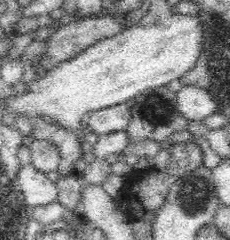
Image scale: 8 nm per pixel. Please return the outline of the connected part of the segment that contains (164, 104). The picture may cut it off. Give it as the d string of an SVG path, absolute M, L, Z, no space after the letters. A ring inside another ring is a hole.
M166 86L148 89L129 104L130 123L126 126L129 143L144 139L167 141L172 133L187 131L189 120L181 115L177 93Z

